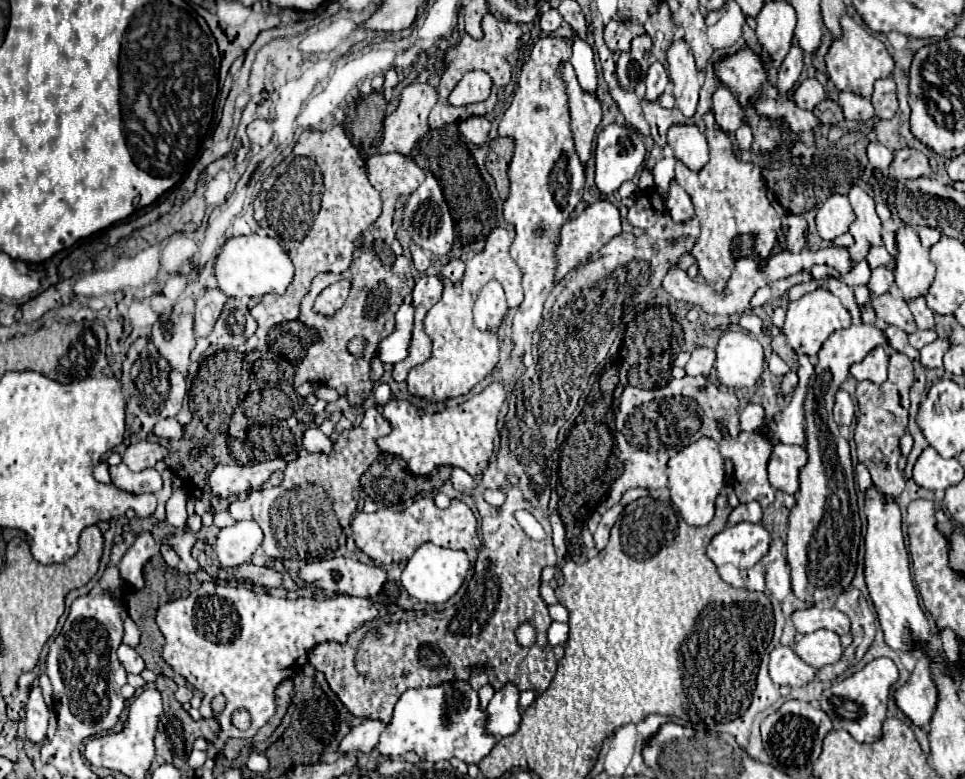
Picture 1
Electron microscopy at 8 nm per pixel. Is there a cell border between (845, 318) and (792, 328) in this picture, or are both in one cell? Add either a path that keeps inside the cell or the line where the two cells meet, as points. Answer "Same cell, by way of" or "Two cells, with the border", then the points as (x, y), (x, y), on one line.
Same cell, by way of (837, 310), (795, 327)

